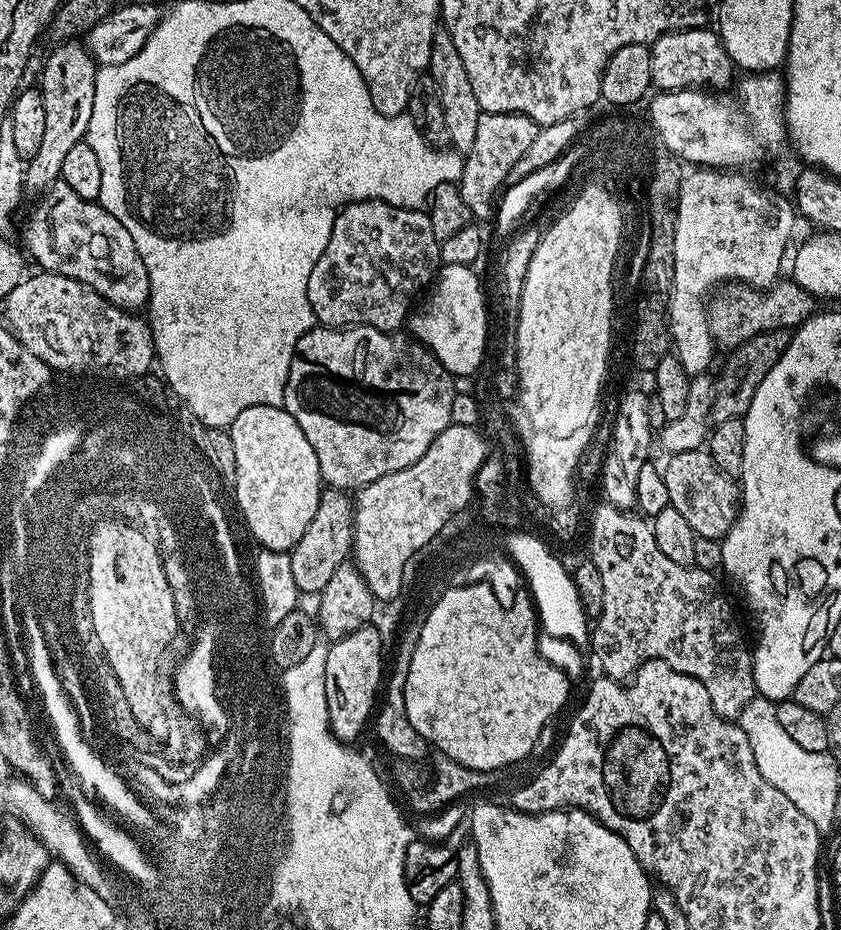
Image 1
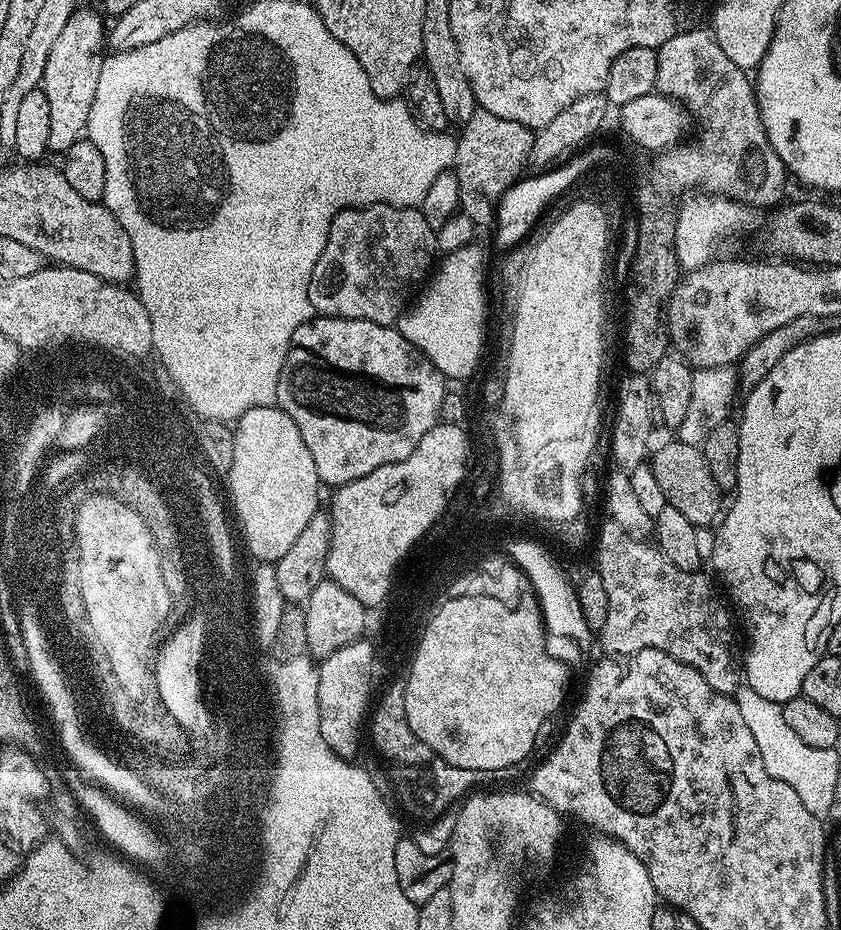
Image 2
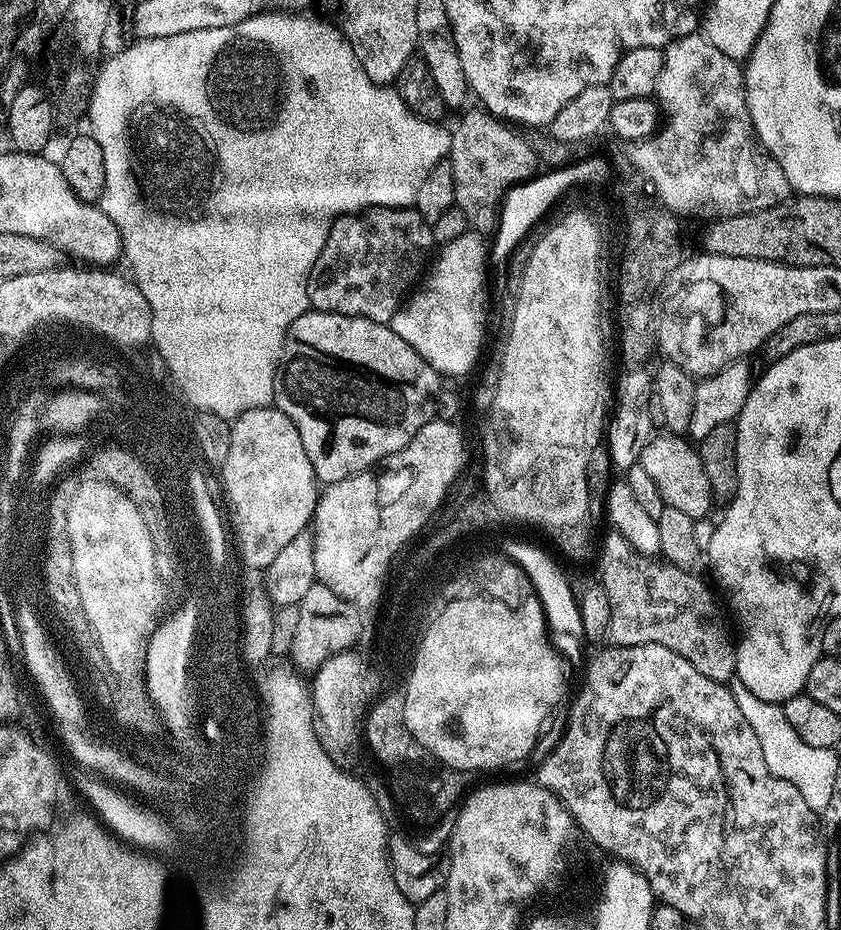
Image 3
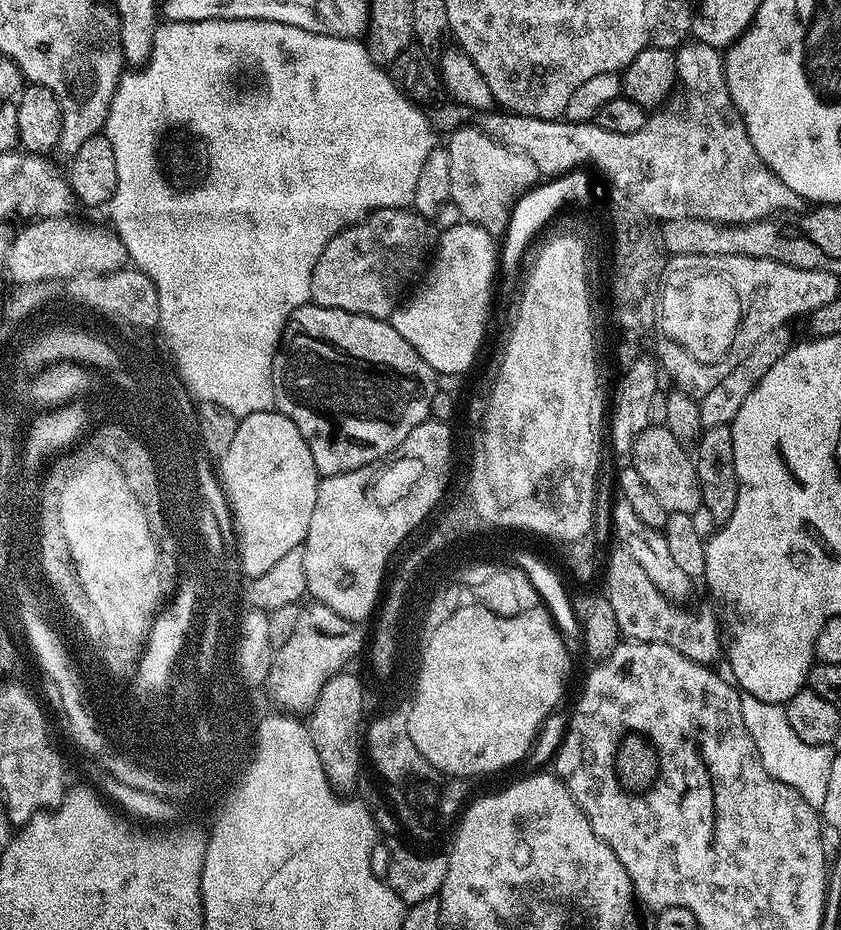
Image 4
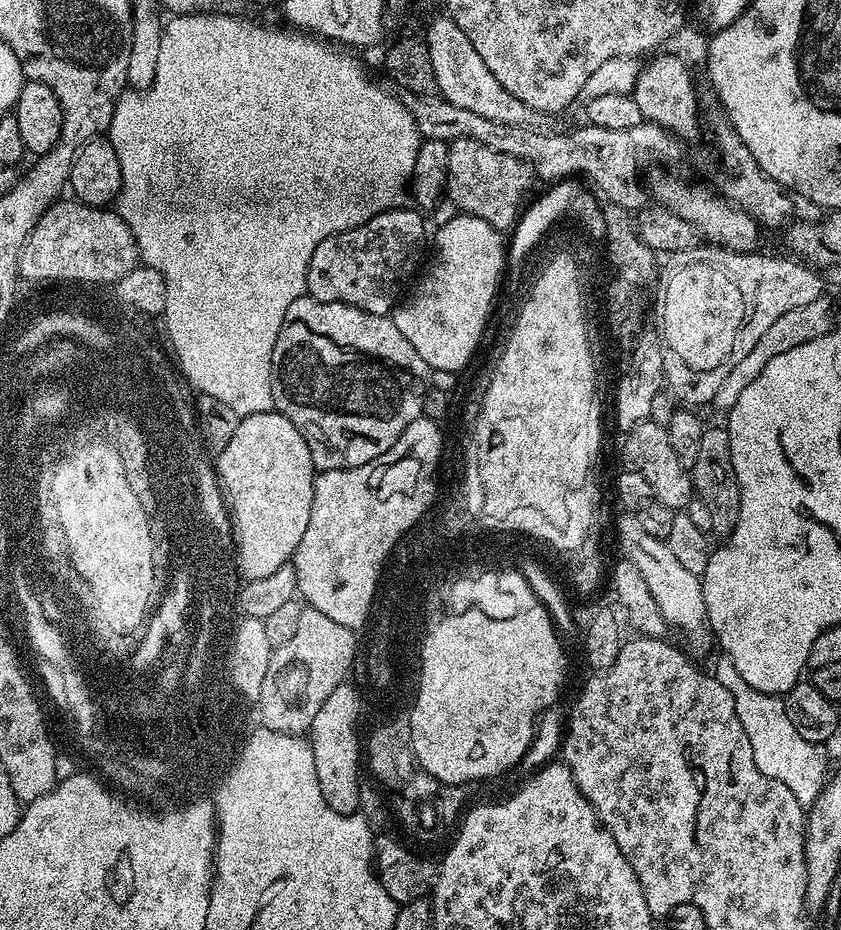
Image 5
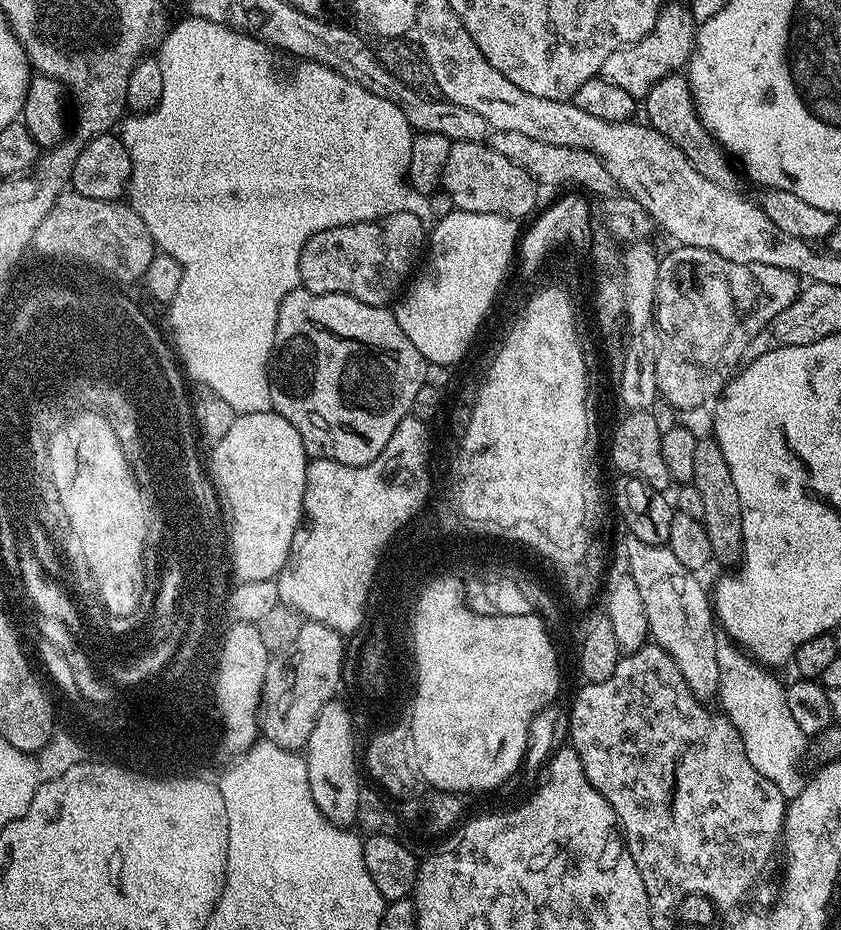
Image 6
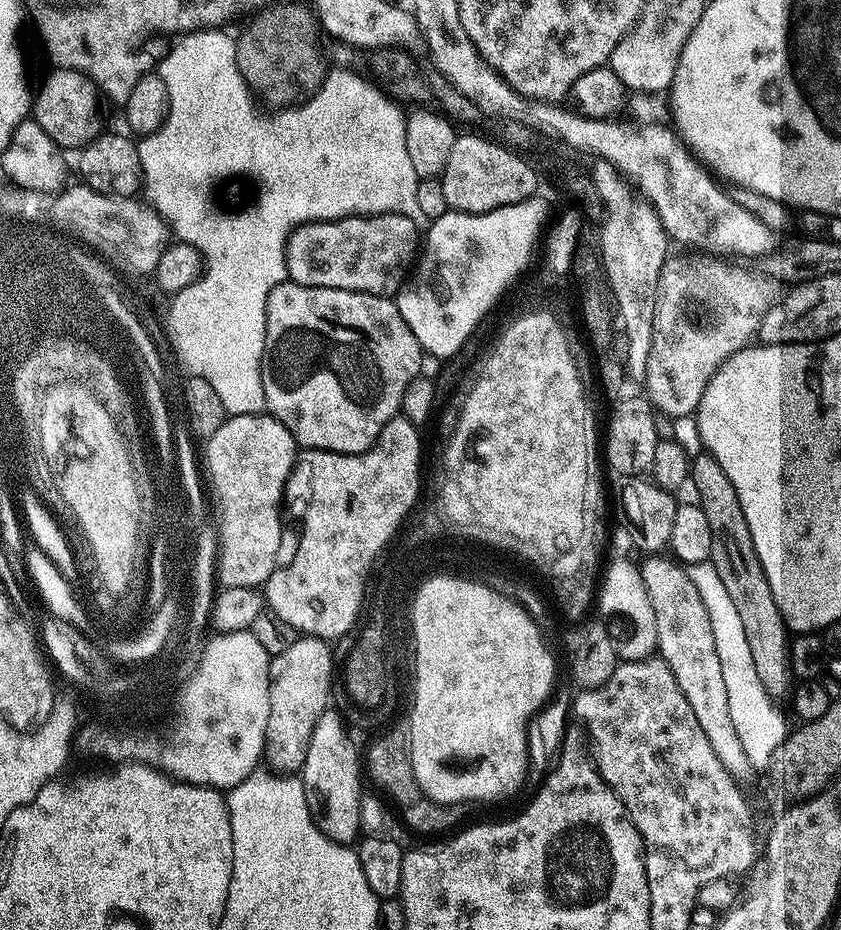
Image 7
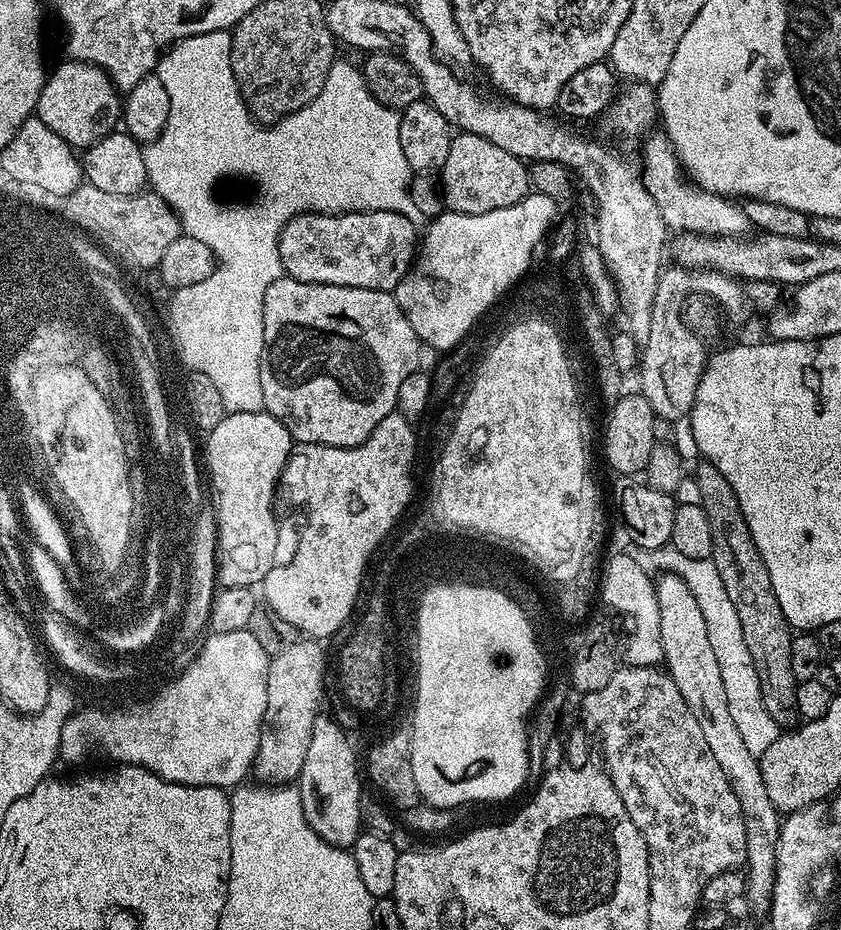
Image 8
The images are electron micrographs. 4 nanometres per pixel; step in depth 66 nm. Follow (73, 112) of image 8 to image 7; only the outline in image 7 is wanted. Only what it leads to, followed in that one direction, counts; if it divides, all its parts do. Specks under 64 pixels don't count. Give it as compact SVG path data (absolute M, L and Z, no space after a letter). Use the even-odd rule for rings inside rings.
M53 67L52 73L45 78L40 84L40 89L35 89L34 99L30 104L30 116L38 122L38 126L50 134L50 138L57 146L62 150L79 150L84 145L96 139L97 136L101 135L102 127L100 128L100 104L97 90L92 80L86 78L80 72L74 72L72 70L66 70L65 68Z

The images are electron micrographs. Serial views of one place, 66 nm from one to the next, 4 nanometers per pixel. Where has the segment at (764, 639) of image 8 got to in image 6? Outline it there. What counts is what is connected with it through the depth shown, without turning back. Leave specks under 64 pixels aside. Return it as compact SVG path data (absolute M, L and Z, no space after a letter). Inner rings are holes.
M714 438L697 439L694 446L694 478L691 483L703 501L704 529L710 538L713 561L717 565L739 565L744 554L742 502L738 502L738 489L734 486L734 478L730 478L730 466L726 466L722 446L718 446Z

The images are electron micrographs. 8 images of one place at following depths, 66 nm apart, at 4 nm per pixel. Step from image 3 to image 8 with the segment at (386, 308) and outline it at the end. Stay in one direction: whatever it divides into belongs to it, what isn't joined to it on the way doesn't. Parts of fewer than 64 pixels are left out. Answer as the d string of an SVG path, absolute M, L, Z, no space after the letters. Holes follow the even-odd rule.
M300 212L284 223L277 242L280 267L295 280L392 292L418 255L417 225L397 212Z

